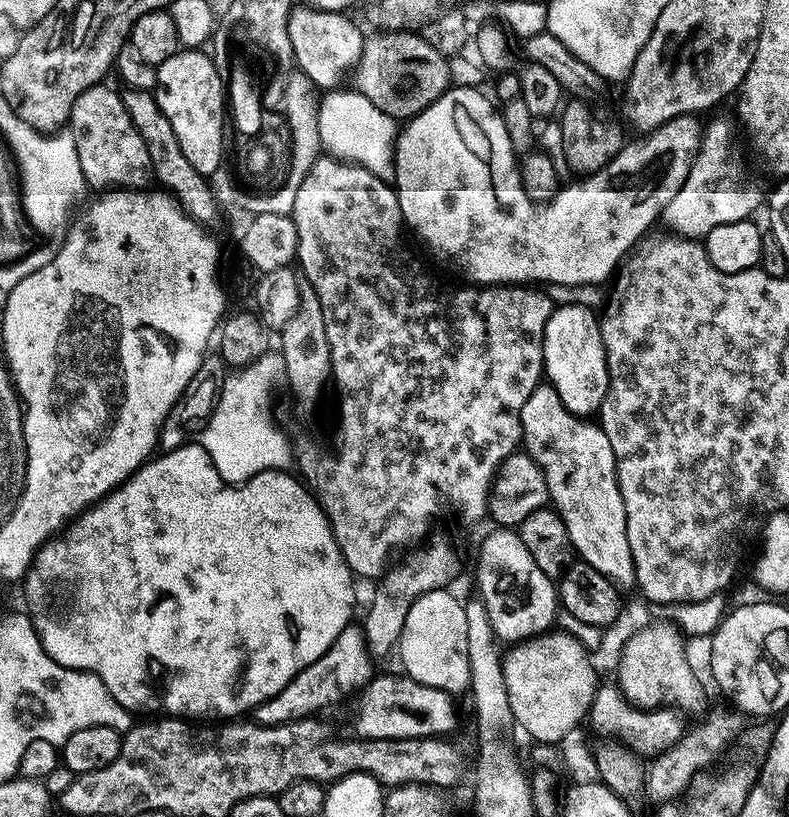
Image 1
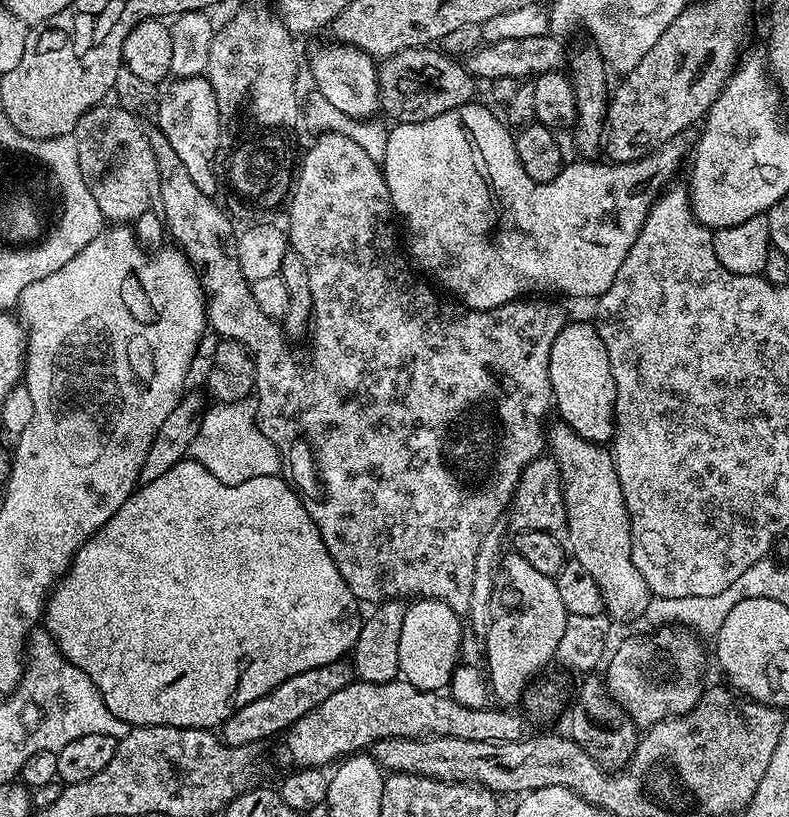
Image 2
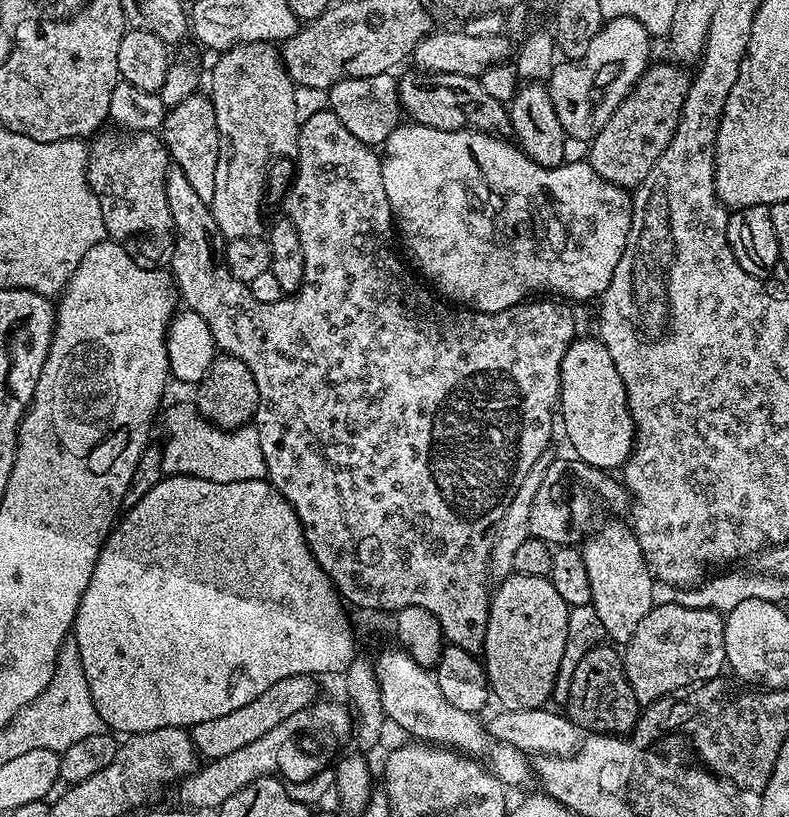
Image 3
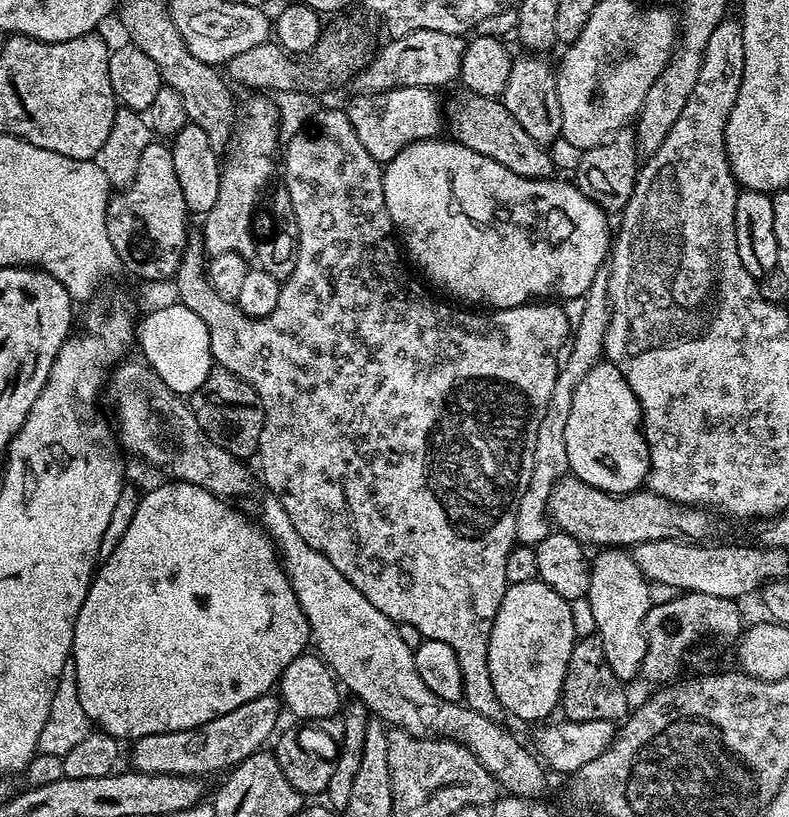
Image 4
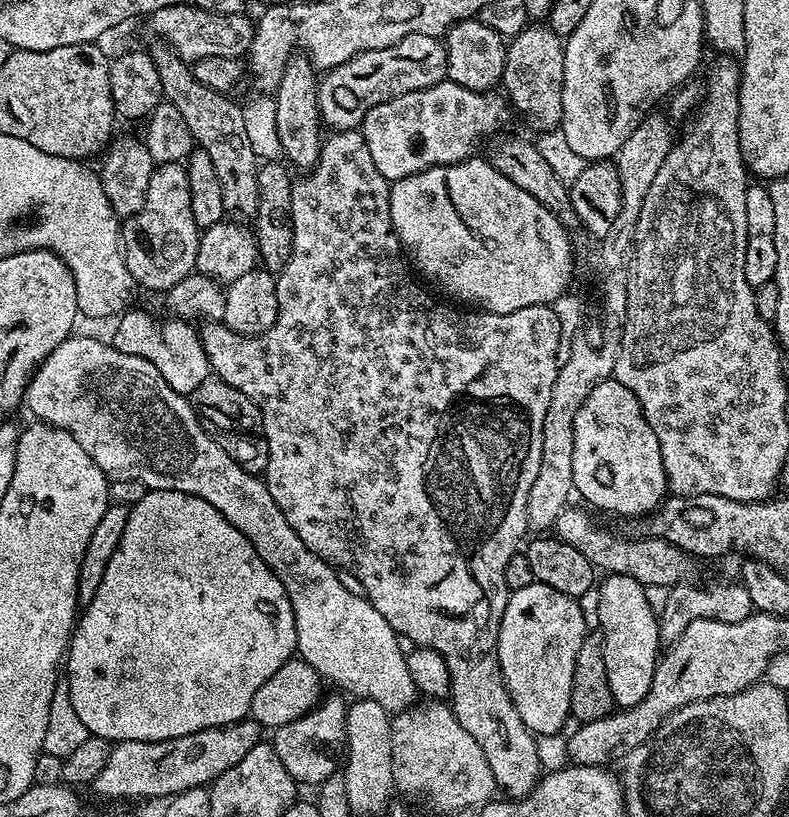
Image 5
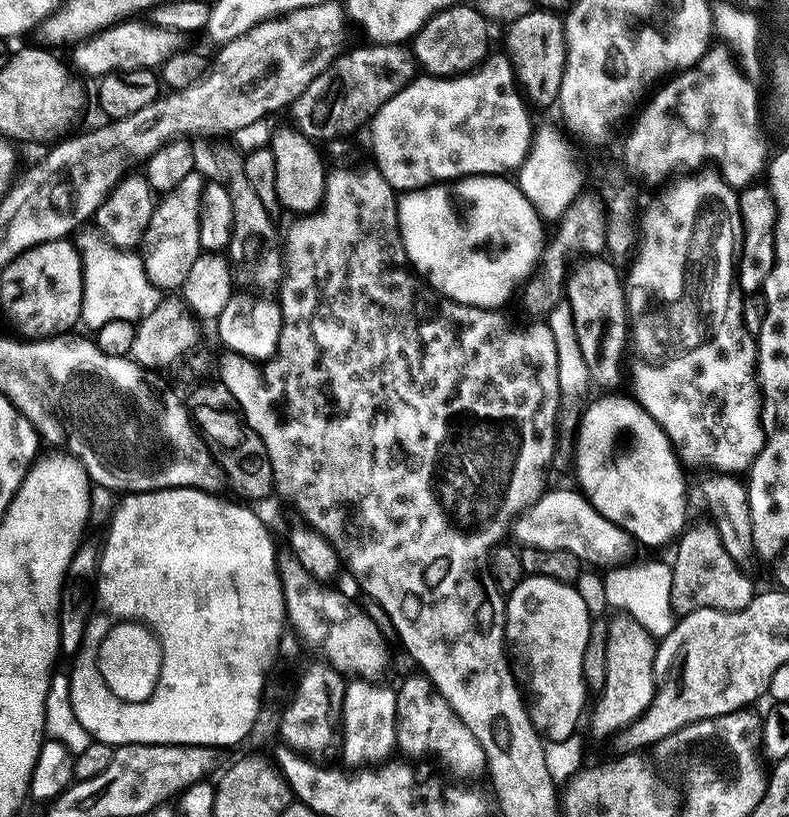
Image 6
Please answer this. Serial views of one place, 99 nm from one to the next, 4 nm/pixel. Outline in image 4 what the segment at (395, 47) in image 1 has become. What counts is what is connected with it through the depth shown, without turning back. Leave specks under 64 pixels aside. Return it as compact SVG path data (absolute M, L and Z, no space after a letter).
M463 95L446 112L446 132L451 139L486 158L494 158L498 166L506 166L506 170L514 170L514 174L522 178L547 180L553 175L551 151L545 145L534 142L534 138L530 138L530 134L518 126L514 114L510 114L510 110L506 110L497 97Z

